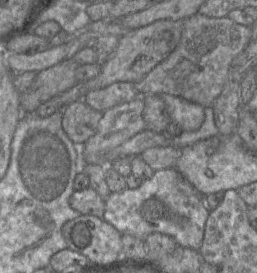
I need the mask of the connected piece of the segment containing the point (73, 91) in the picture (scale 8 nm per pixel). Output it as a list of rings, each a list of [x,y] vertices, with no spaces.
[[[157,20],[147,26],[127,31],[119,37],[115,52],[101,65],[101,71],[95,78],[77,82],[72,88],[40,105],[35,114],[41,118],[49,117],[69,104],[83,100],[88,92],[103,89],[115,82],[139,82],[172,53],[181,39],[181,34],[182,21],[174,20]]]

